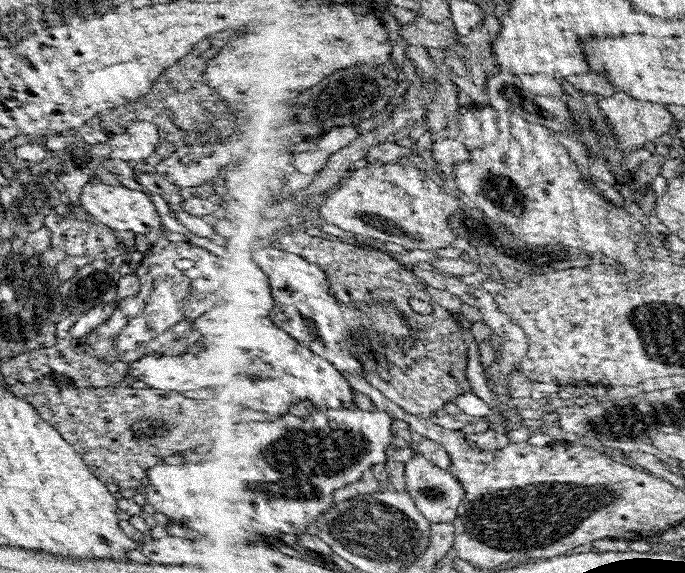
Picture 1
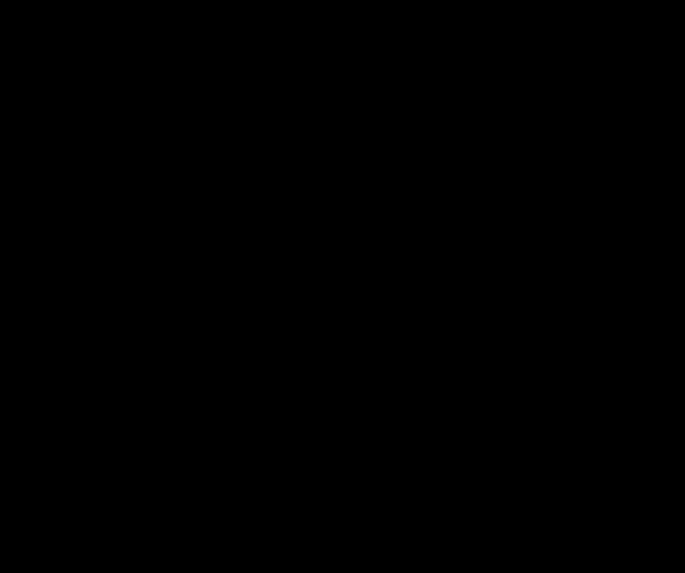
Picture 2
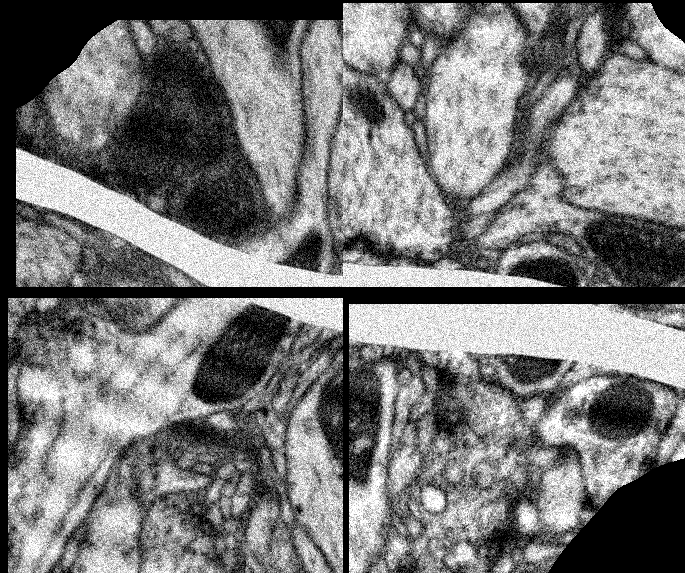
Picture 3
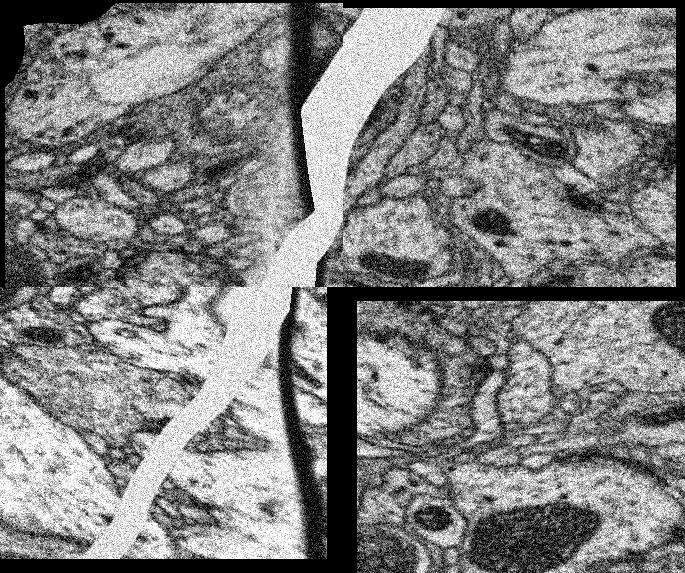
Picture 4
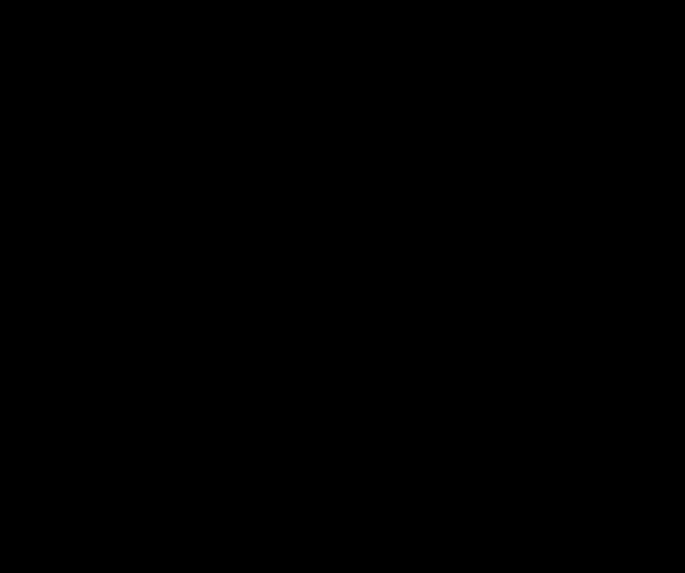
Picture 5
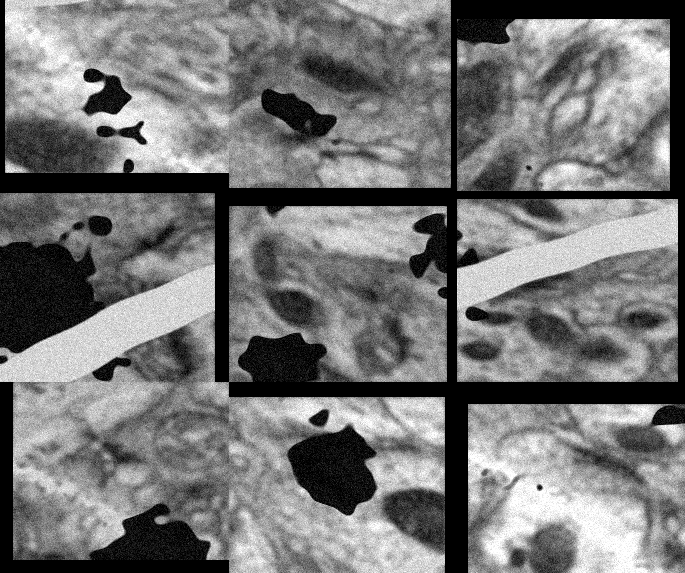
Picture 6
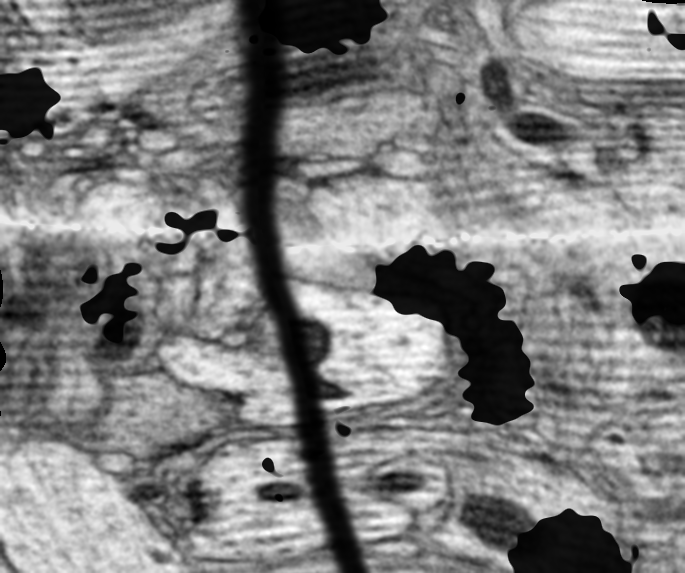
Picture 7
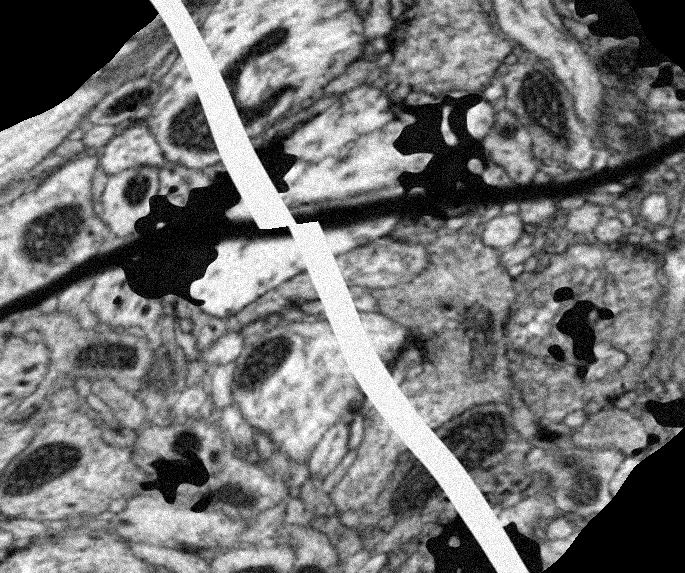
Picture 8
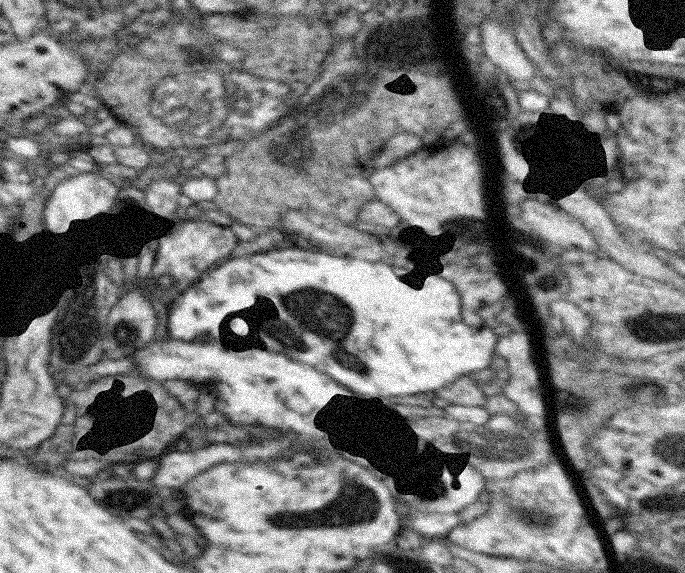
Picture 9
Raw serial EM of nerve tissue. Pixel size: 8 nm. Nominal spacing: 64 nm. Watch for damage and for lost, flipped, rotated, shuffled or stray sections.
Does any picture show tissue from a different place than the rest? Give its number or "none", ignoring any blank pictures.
3

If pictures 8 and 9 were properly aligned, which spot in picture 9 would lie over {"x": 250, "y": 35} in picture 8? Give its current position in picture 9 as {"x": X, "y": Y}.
{"x": 298, "y": 536}

